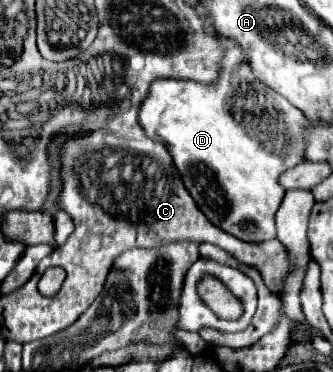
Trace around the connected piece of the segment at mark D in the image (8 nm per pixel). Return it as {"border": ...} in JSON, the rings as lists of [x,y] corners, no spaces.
{"border":[[[239,47],[225,49],[215,83],[155,79],[139,107],[137,121],[149,139],[159,139],[167,145],[185,189],[213,225],[241,241],[269,241],[275,237],[273,215],[283,197],[283,189],[277,179],[285,169],[301,161],[305,149],[303,129],[307,119],[297,107],[291,107],[287,99],[253,77]]]}

